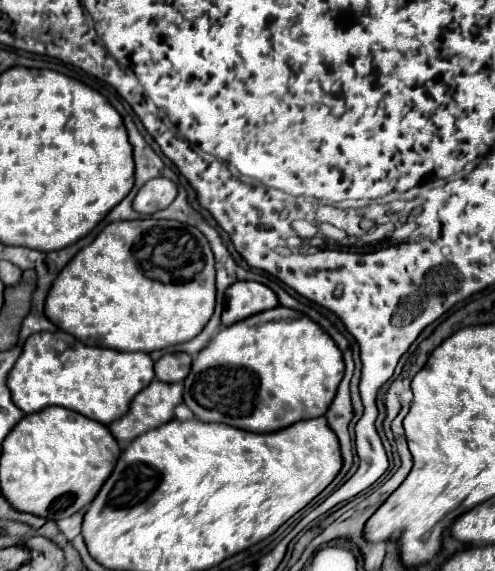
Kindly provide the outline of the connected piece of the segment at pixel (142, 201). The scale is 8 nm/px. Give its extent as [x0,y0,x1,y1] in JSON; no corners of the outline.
[132,178,178,214]

